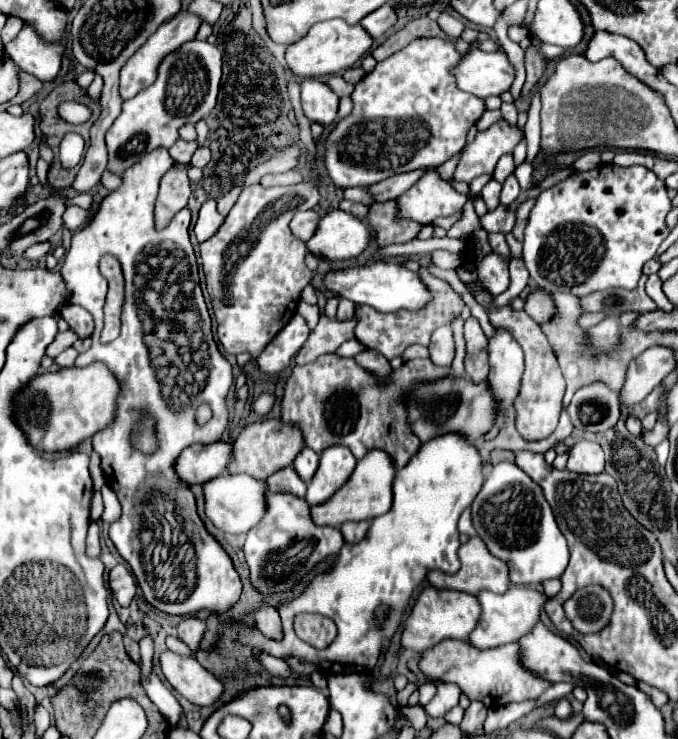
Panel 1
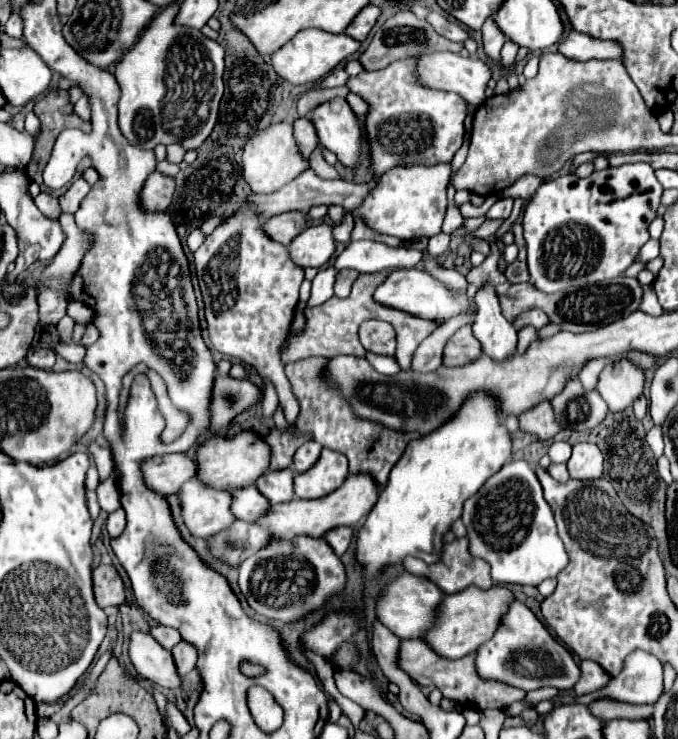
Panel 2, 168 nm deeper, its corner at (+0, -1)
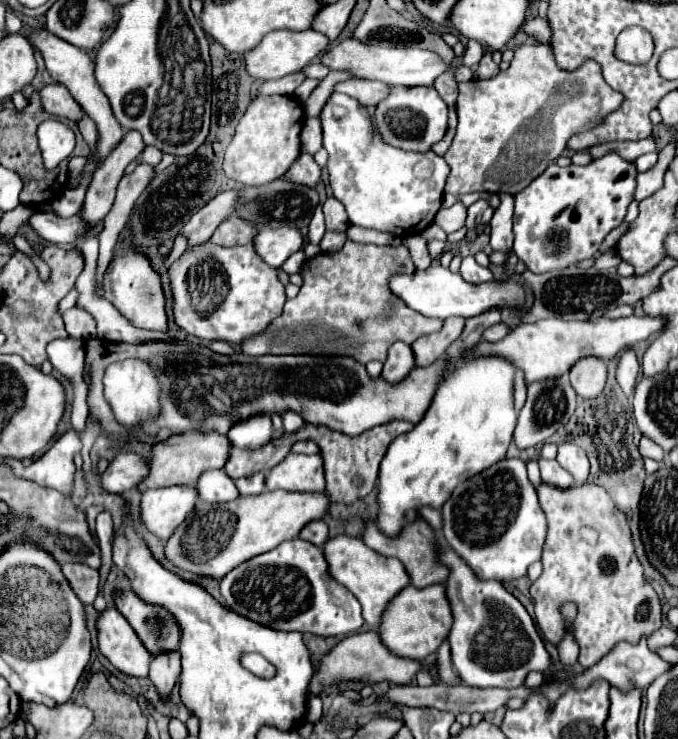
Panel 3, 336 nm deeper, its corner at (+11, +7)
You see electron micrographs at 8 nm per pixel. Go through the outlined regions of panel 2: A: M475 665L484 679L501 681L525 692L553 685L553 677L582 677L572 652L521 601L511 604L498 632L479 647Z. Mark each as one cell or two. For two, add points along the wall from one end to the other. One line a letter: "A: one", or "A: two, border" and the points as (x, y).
A: one

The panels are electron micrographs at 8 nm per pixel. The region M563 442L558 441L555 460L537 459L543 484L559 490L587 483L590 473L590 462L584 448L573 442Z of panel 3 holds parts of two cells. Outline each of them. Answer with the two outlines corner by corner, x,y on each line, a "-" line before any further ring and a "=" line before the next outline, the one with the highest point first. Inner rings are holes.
561,440
557,444
555,461
574,478
575,484
587,483
590,473
590,462
583,447
573,442
=
538,457
537,462
543,484
551,485
551,488
558,488
559,490
575,487
574,478
562,468
558,461

